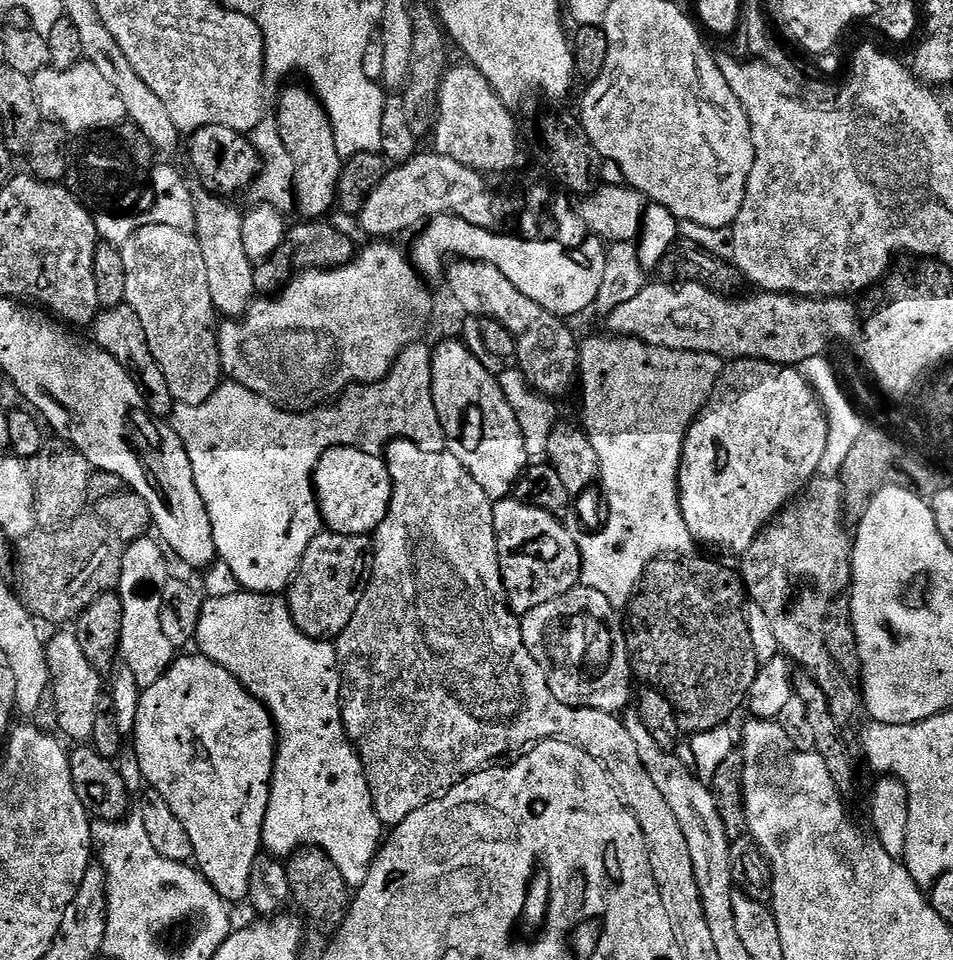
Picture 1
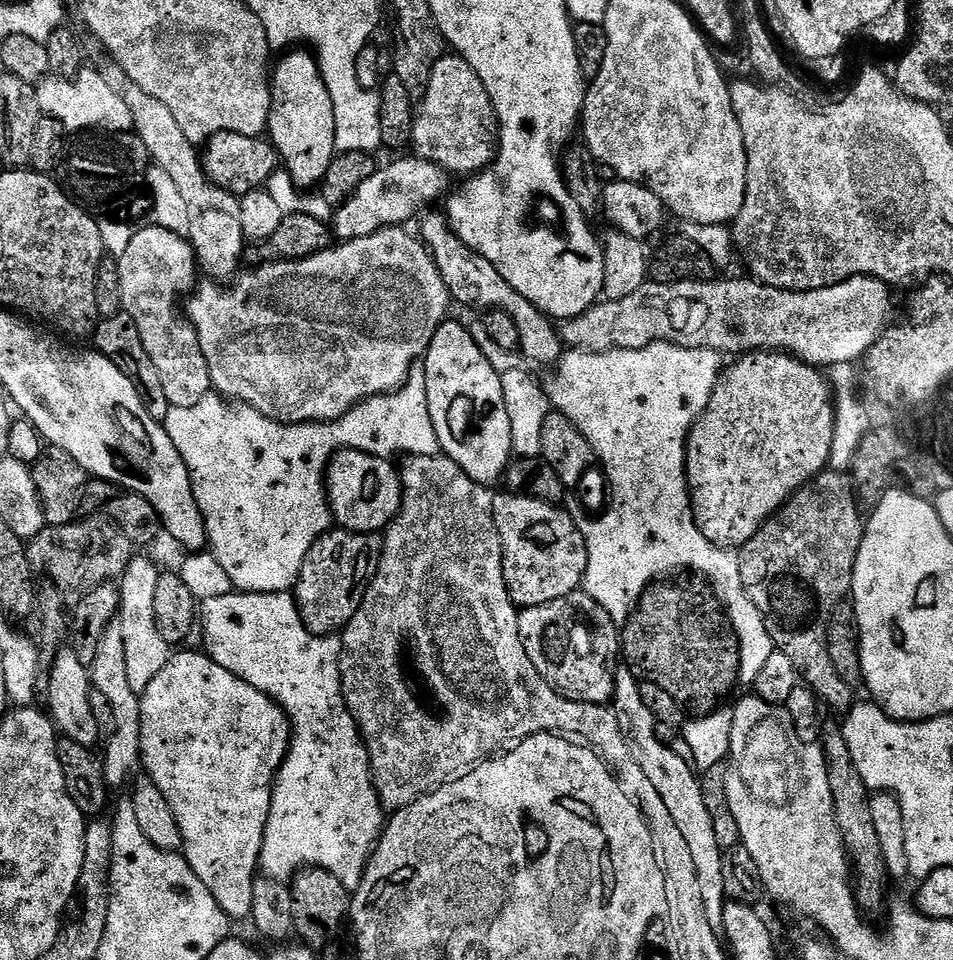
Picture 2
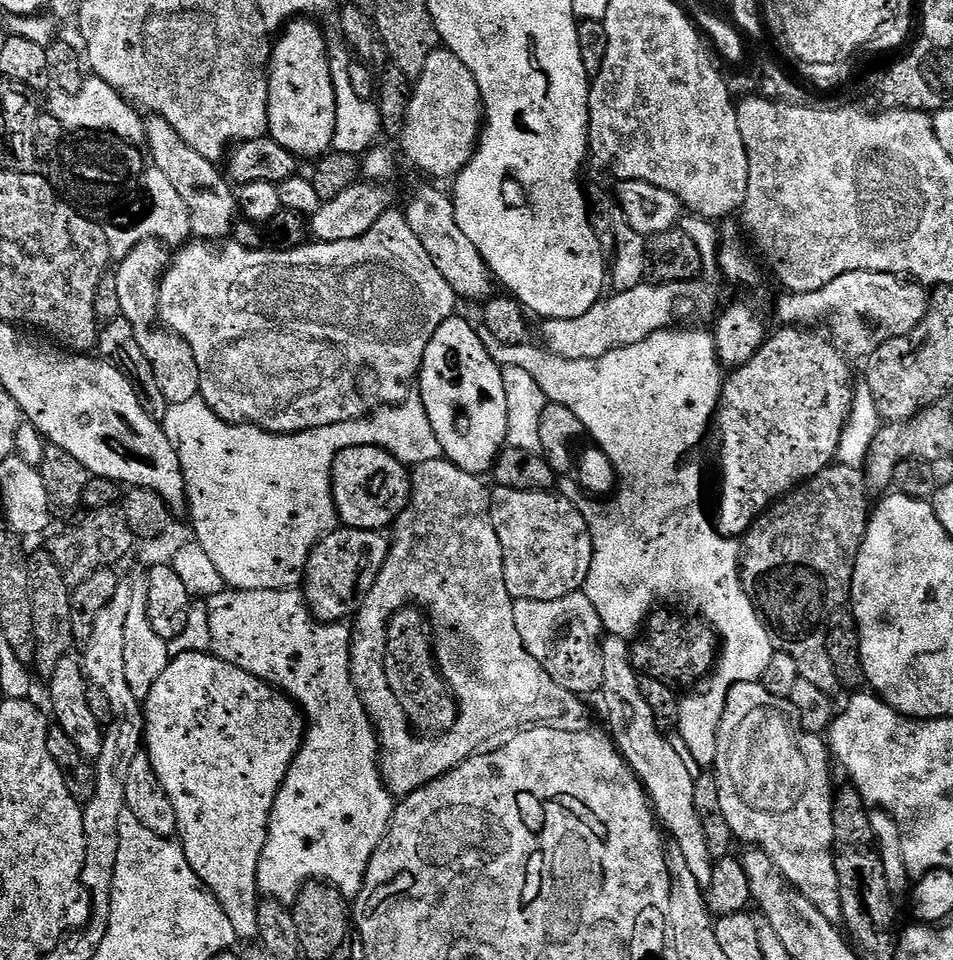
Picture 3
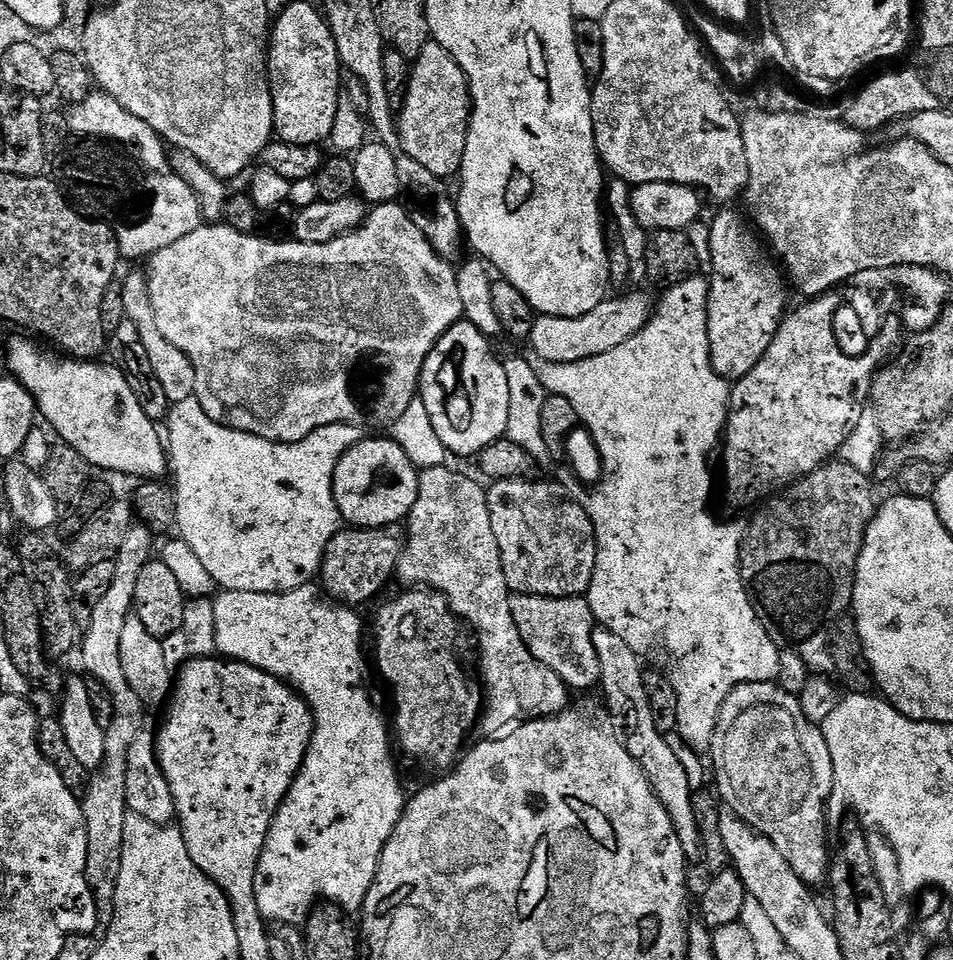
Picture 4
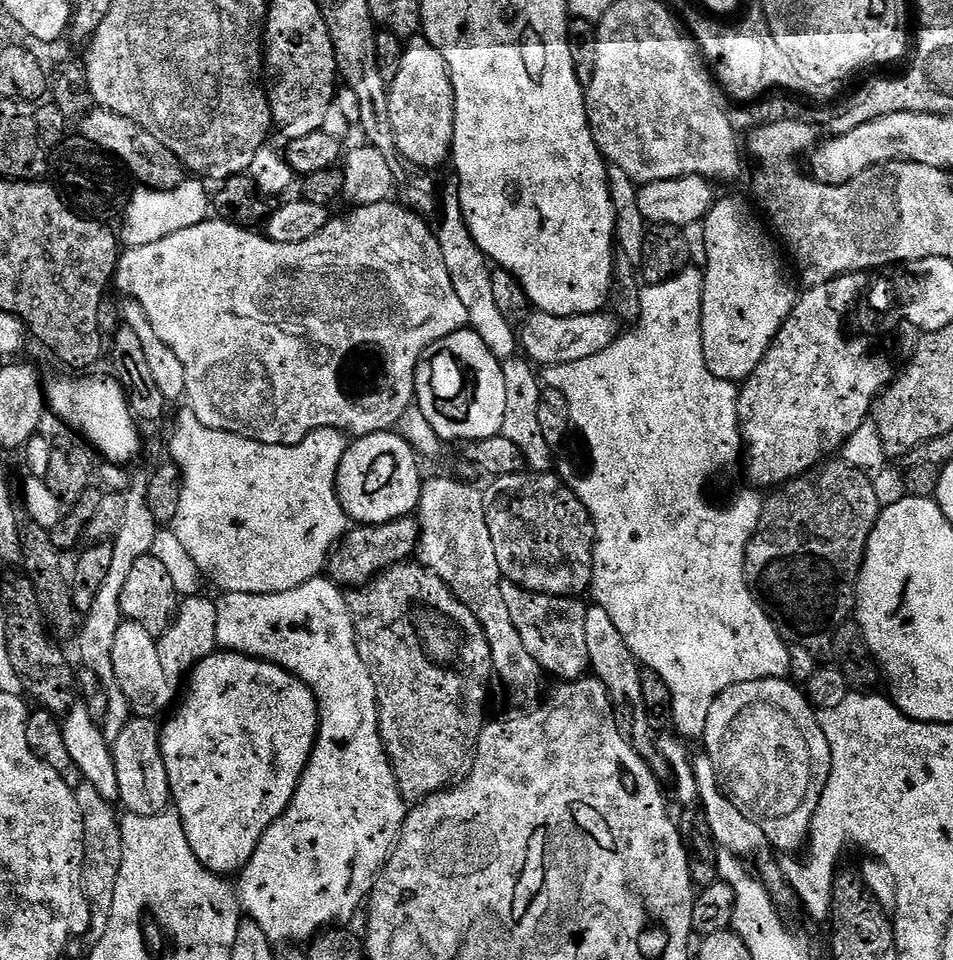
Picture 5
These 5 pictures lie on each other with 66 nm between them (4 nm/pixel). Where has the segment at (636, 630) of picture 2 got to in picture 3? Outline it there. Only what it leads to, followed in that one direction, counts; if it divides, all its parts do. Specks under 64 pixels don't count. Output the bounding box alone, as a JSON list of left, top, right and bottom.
[631,610,718,684]

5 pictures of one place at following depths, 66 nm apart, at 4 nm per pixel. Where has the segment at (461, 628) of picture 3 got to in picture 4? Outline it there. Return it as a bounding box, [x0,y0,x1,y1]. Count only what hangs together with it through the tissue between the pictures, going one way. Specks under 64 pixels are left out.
[395,466,570,738]

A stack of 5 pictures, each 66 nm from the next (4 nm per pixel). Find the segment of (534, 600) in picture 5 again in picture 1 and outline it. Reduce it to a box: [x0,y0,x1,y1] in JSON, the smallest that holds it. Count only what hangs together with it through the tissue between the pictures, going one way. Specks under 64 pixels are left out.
[520,586,633,714]

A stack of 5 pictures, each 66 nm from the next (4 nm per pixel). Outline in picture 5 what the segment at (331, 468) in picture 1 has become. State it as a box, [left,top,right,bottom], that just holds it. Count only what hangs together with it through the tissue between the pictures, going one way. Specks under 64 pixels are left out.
[334,431,420,525]

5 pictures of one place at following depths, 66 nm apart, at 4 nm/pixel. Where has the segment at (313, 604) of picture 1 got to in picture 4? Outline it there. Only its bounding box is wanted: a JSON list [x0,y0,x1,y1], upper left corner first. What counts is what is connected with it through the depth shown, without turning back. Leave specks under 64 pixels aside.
[318,524,405,606]

